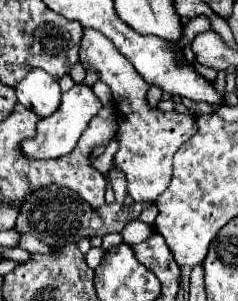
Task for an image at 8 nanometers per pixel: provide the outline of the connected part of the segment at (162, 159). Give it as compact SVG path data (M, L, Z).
M86 28L82 46L80 46L80 63L95 70L99 74L99 80L110 87L112 98L118 114L118 152L114 156L114 164L124 172L126 176L126 188L128 194L134 198L134 202L154 202L156 196L160 196L172 176L172 156L176 150L190 140L196 130L196 120L188 114L180 112L162 112L158 108L150 108L147 99L146 82L136 76L136 70L132 64L122 56L114 44L104 38L104 34Z

